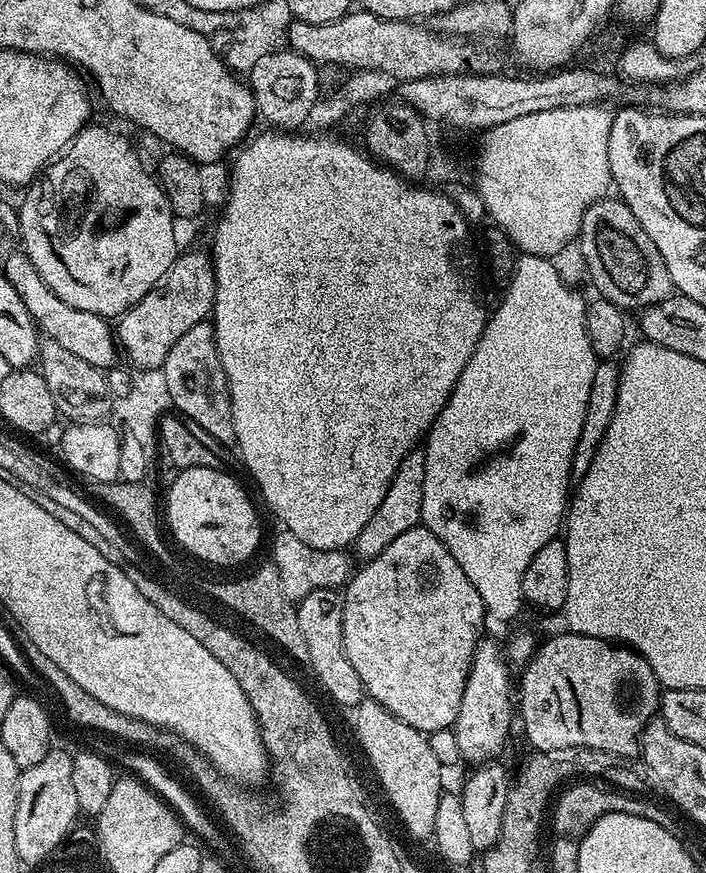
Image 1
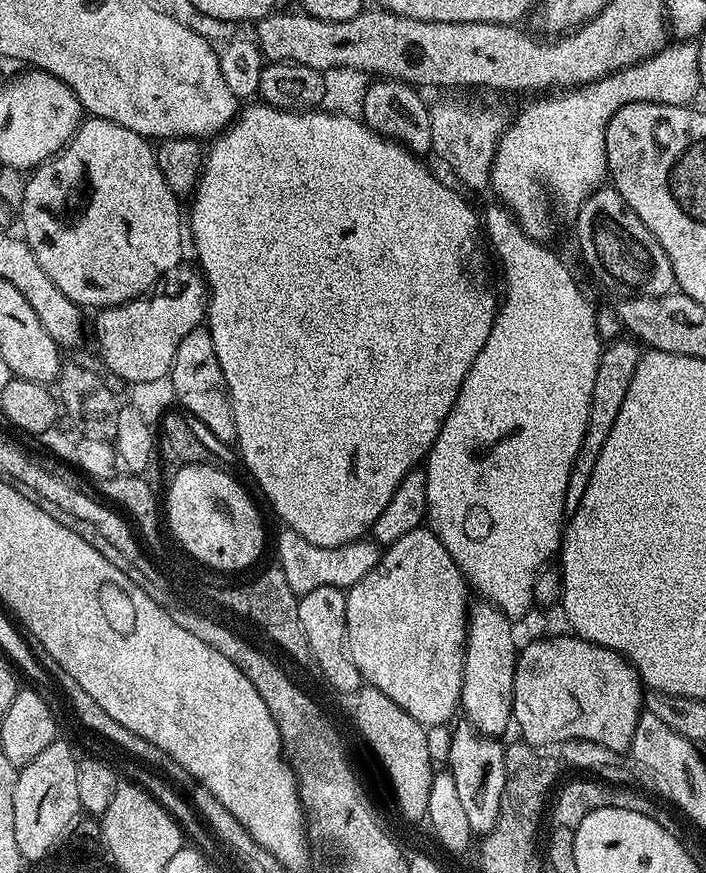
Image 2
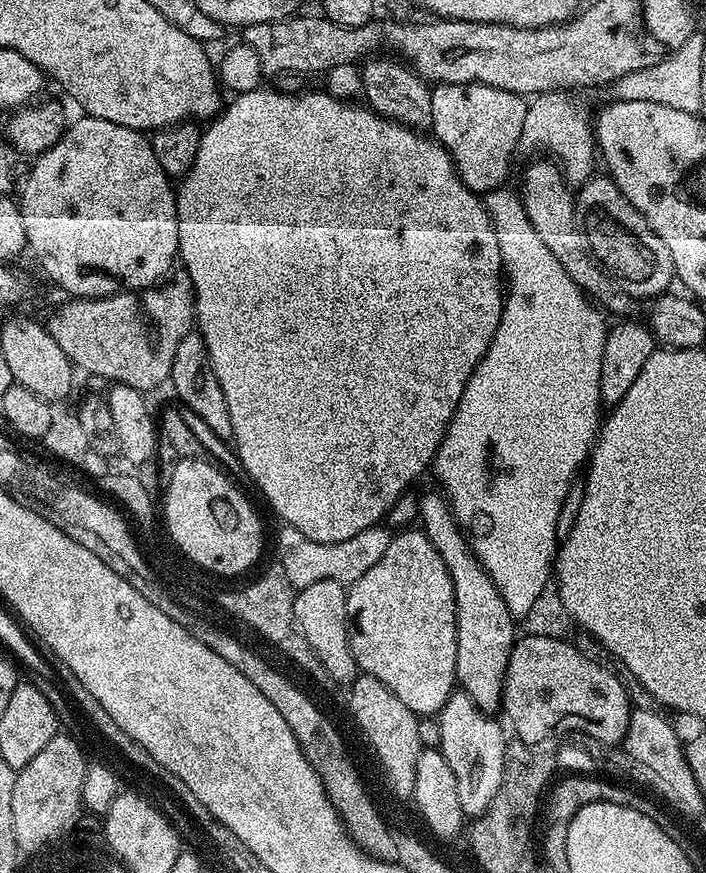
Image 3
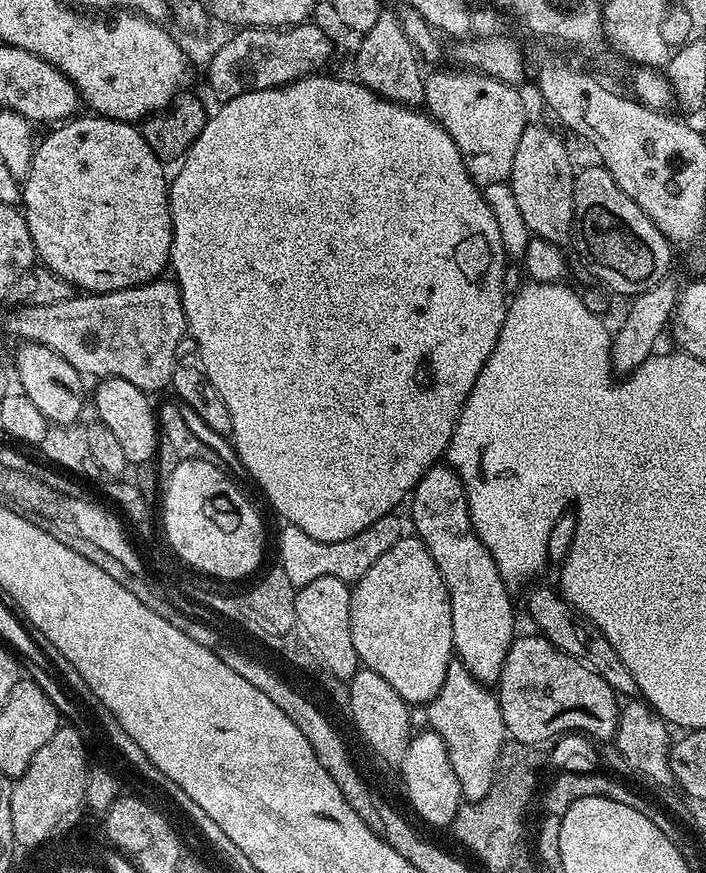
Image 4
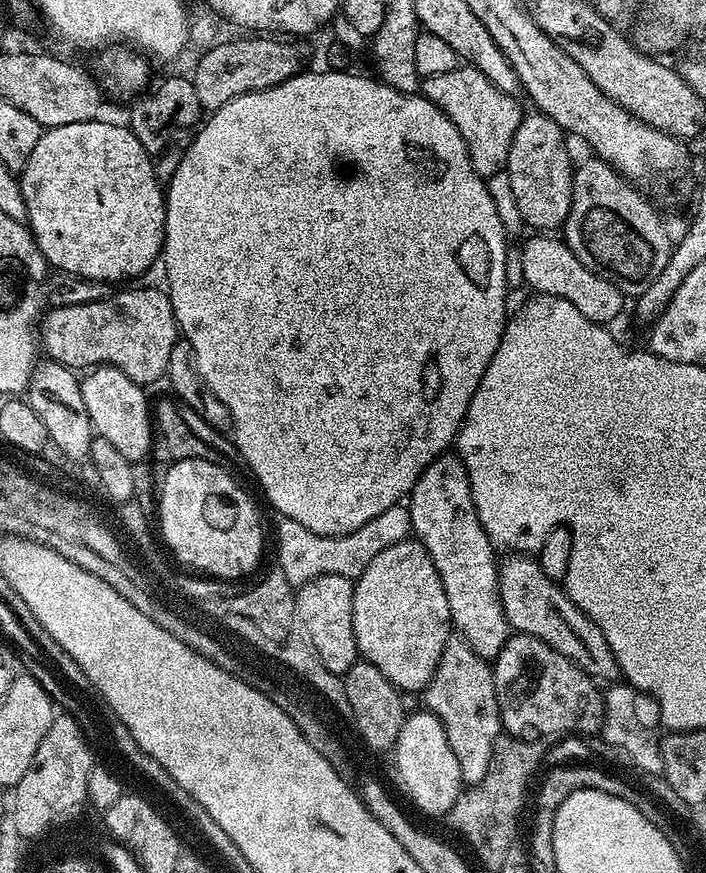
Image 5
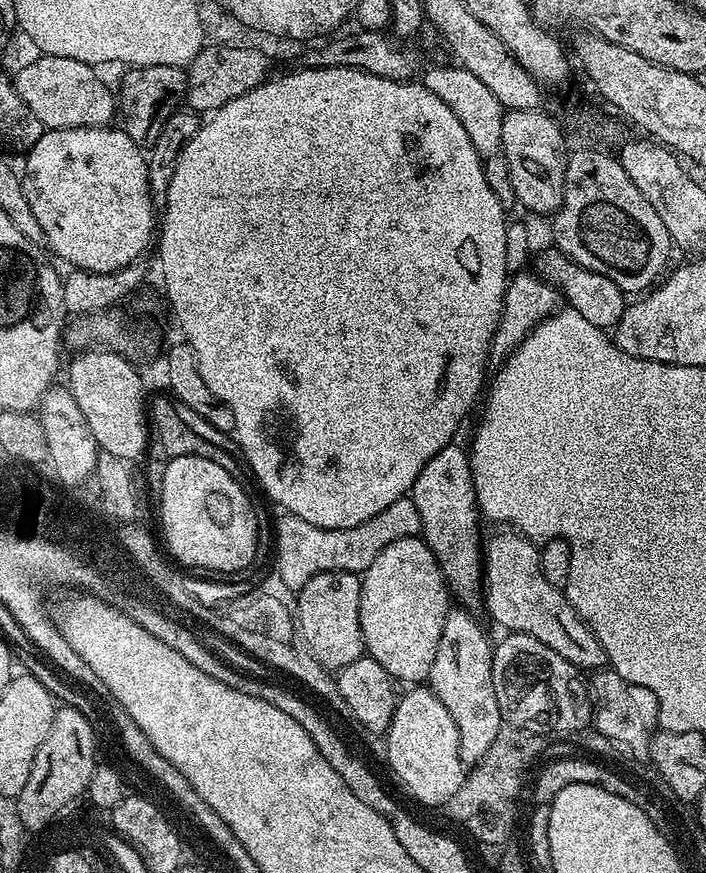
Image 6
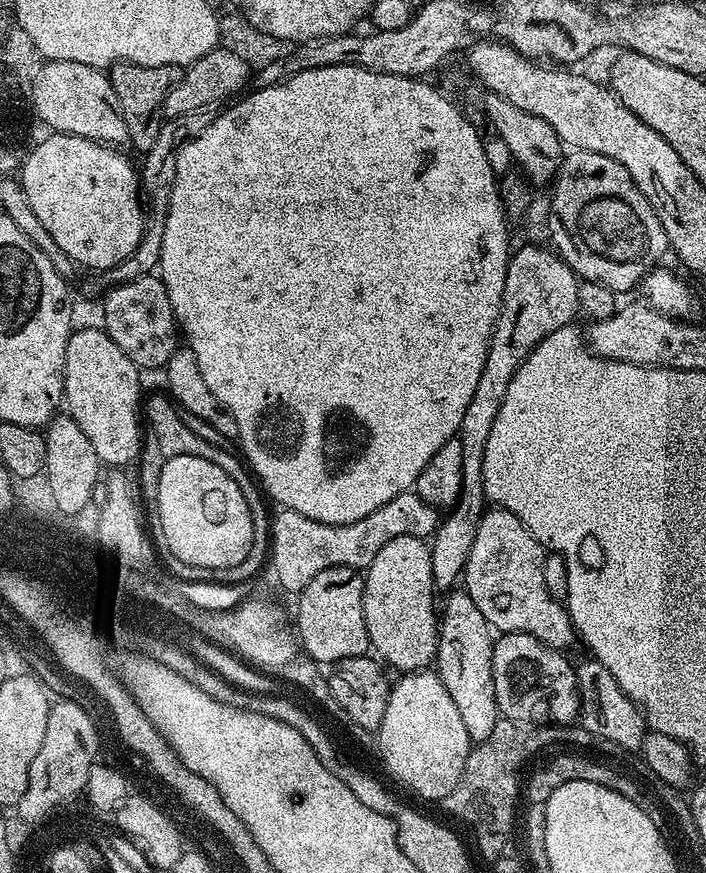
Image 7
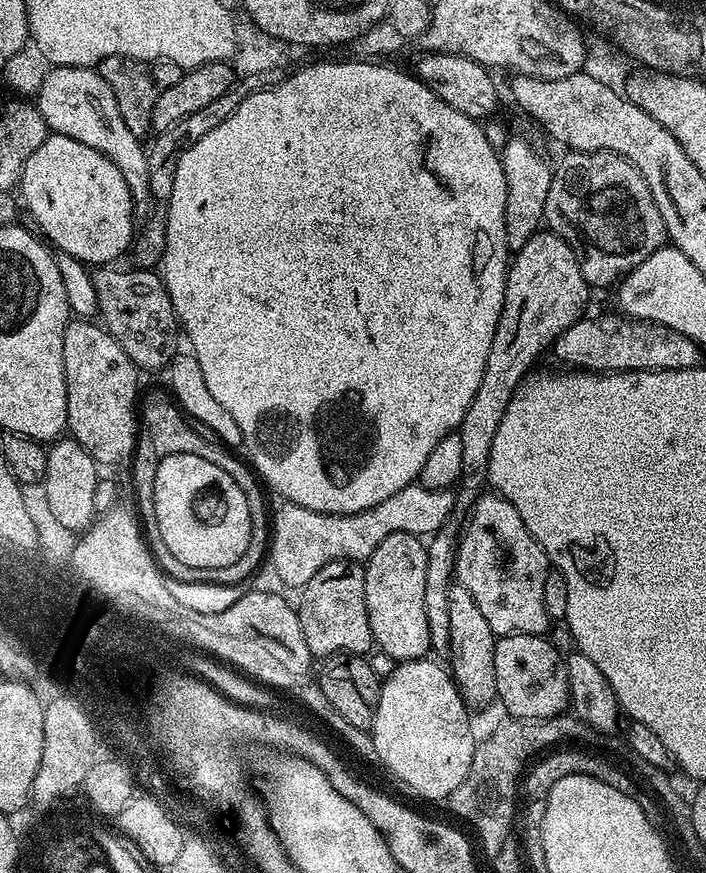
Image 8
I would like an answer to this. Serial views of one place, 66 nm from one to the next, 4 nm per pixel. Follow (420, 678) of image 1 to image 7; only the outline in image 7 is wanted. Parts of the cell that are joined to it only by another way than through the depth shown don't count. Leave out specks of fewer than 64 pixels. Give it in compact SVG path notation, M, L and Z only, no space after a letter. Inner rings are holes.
M421 537L390 538L390 542L374 554L374 562L370 562L363 573L368 643L389 669L397 668L400 674L427 669L436 659L438 590L430 570L431 553L431 547Z

